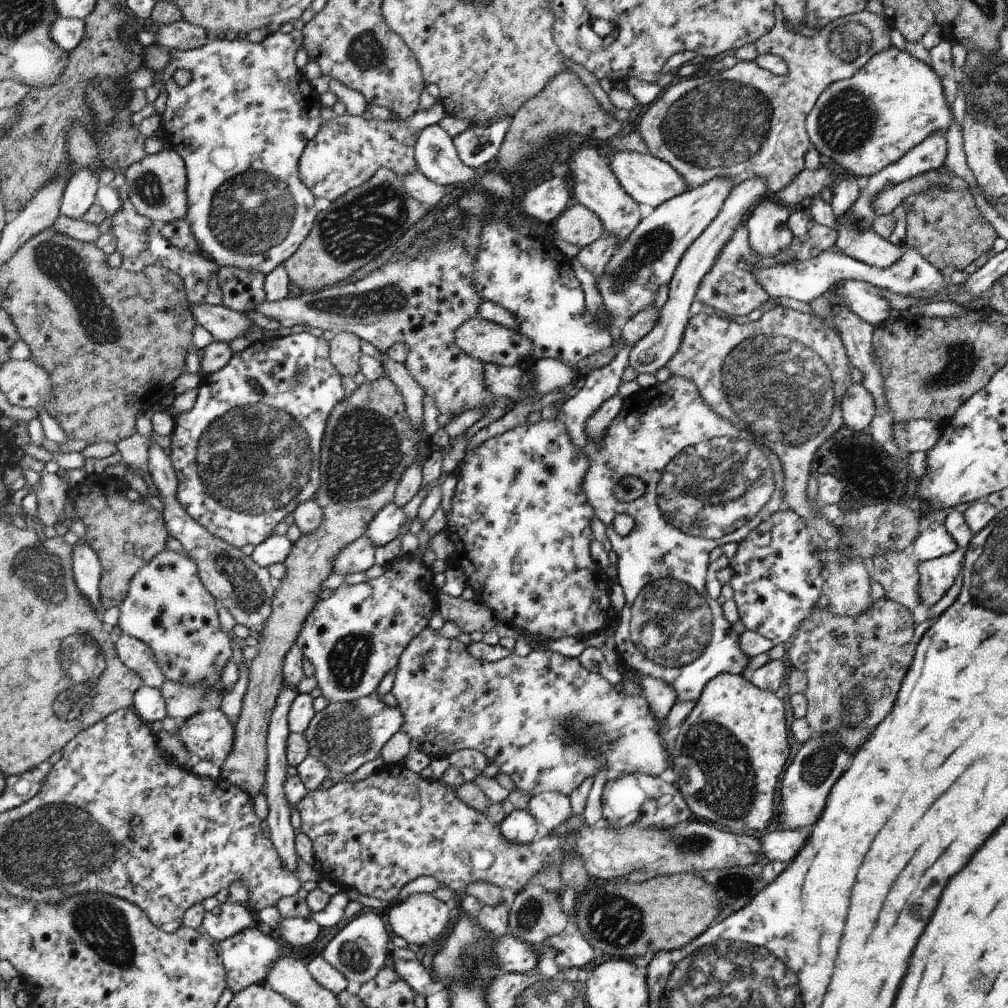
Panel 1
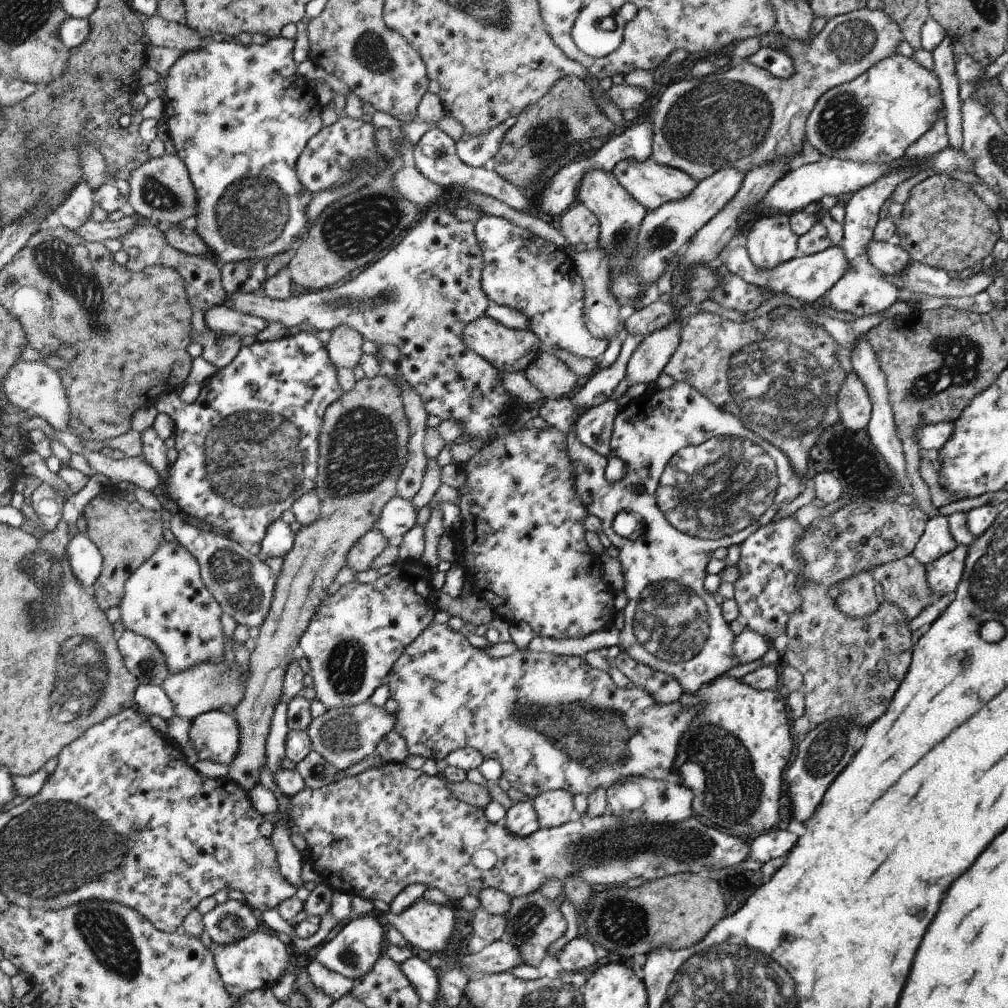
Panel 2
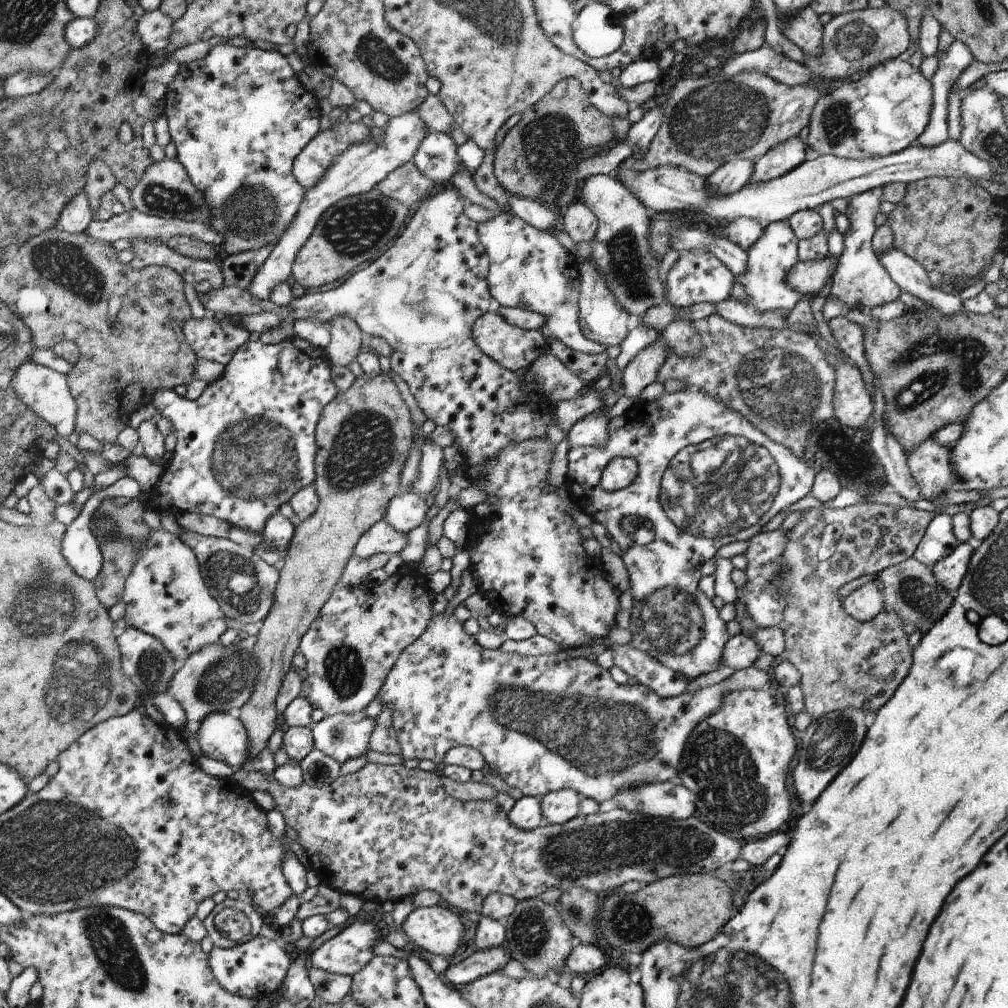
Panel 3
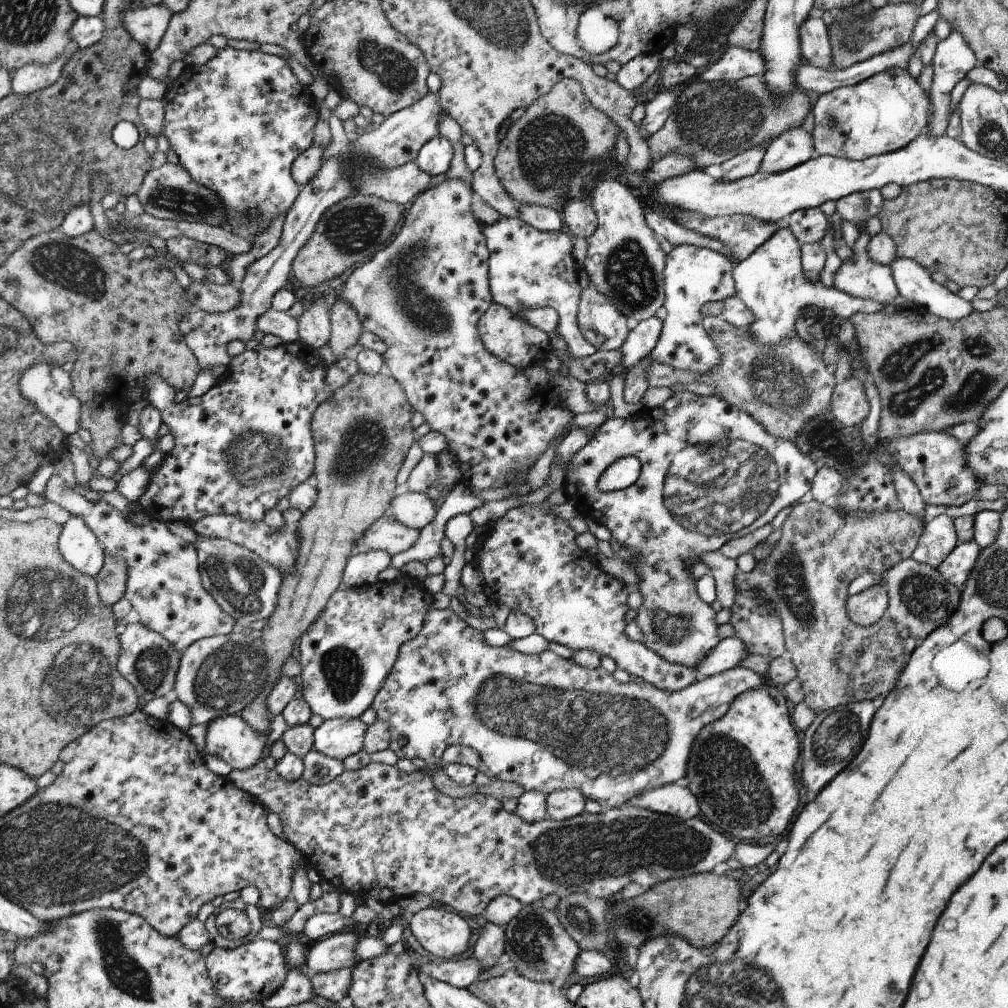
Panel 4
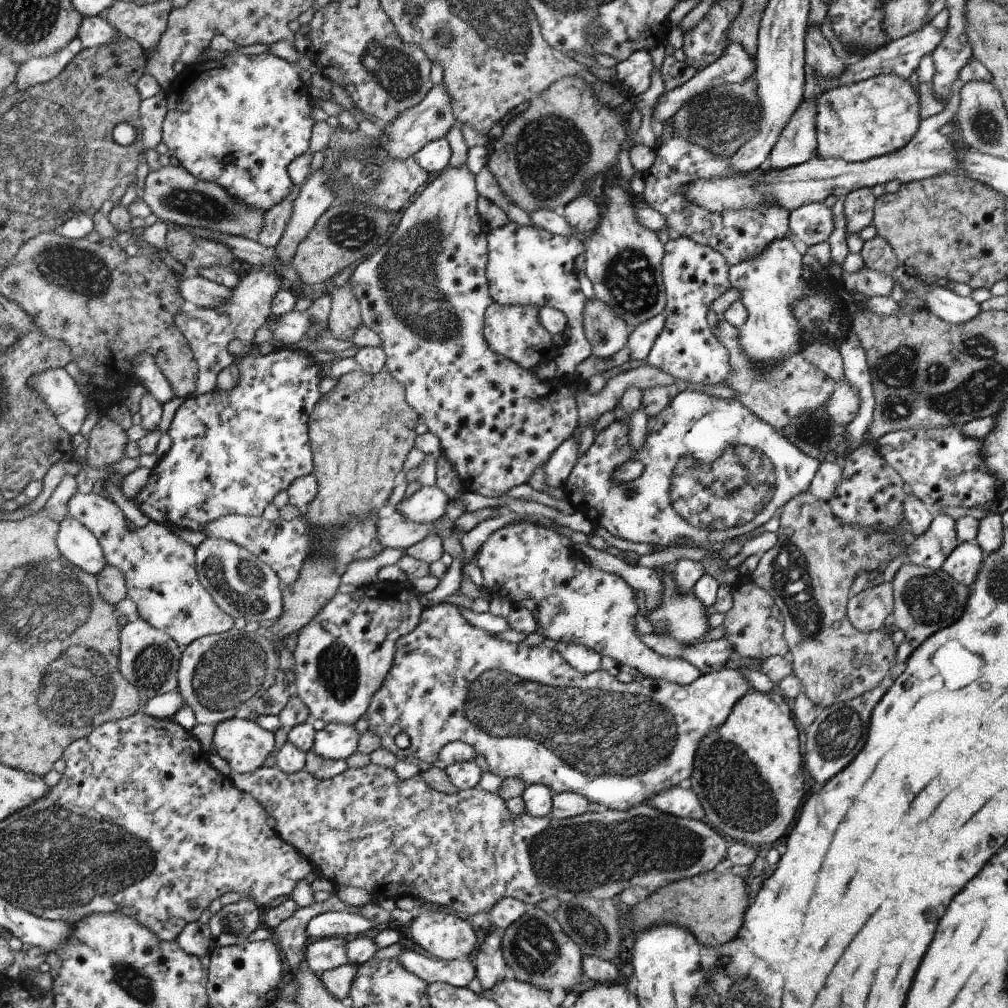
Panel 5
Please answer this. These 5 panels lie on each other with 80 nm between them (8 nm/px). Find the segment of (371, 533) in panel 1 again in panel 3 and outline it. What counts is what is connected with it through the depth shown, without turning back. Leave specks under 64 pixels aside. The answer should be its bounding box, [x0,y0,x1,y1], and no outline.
[383,491,433,534]

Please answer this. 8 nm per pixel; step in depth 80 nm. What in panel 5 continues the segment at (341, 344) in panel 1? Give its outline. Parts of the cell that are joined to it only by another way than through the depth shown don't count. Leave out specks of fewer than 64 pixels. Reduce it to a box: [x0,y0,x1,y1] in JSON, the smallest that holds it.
[329,285,363,341]

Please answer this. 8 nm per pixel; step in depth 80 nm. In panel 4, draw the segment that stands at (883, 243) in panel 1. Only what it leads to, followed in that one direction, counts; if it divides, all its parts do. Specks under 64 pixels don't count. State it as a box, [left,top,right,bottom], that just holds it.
[889,257,973,320]

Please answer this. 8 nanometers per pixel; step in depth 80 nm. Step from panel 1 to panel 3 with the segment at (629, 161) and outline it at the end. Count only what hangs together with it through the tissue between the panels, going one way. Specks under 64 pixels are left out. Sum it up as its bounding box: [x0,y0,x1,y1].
[620,139,996,226]

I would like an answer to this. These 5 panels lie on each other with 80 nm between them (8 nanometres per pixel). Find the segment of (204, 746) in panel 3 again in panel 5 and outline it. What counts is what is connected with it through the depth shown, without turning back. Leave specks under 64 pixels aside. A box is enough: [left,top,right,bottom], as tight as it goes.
[212,716,276,774]

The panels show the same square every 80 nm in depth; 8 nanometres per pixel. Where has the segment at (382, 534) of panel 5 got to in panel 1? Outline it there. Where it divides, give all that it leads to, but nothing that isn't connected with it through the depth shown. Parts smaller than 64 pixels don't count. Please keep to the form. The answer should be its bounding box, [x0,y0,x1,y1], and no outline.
[331,535,378,575]

